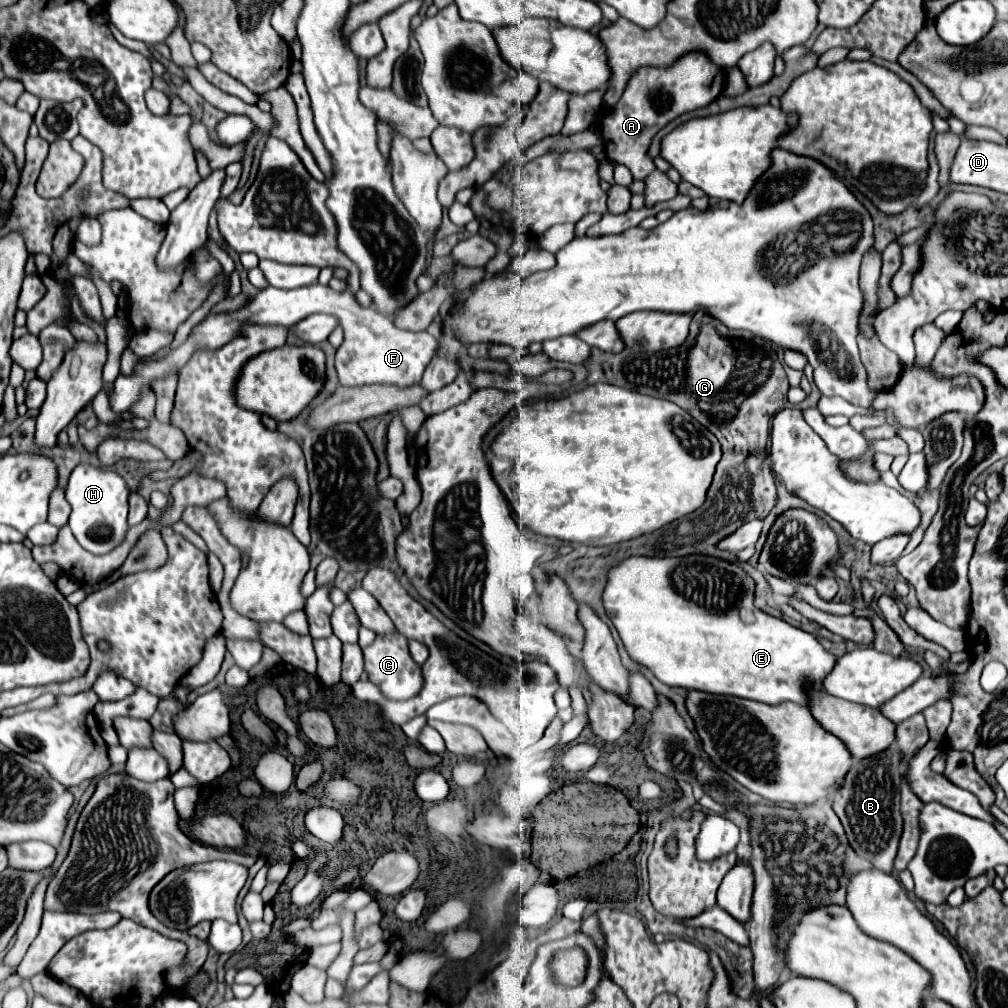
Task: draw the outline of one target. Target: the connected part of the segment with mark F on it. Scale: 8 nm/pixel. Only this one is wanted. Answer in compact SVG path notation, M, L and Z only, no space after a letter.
M310 284L294 290L276 290L272 286L260 290L254 298L250 298L242 308L230 314L212 314L202 324L198 324L188 340L174 348L170 354L160 360L152 360L134 368L132 376L120 374L114 382L114 390L110 394L110 408L116 416L130 412L130 408L142 398L142 390L152 390L154 382L164 380L170 372L178 372L186 366L186 362L200 350L218 350L232 342L244 326L284 326L292 328L300 320L310 314L332 312L340 316L340 326L344 330L344 344L336 352L336 370L342 386L364 386L364 384L396 384L396 386L412 386L418 384L428 362L436 352L436 336L430 332L408 332L396 328L388 318L380 316L372 308L362 308L354 294L332 292L330 286Z

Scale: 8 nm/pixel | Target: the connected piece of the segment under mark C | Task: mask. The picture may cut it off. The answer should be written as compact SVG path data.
M390 632L390 634L380 634L376 640L366 646L364 650L364 670L368 672L370 682L374 682L378 688L388 698L394 700L406 700L412 698L420 688L422 688L422 676L420 676L420 666L414 664L408 652L408 638L402 632Z

